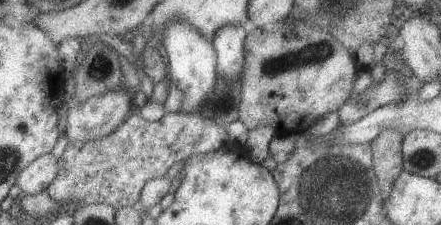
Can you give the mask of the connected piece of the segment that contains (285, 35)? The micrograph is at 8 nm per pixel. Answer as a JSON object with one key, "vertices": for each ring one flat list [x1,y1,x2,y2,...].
{"vertices":[[291,20,287,21,287,23,282,22,273,28,257,28,247,34,244,48,244,69,242,75,242,87,240,89,241,101,239,104,240,121,242,121,247,128,253,130,257,126,274,127,279,136,297,132,307,132,317,120,326,117,332,111,338,111,345,101,349,99,353,84,361,71,361,67,355,59,354,52,348,50,333,34,322,30,321,28,313,27,311,24,301,20]]}

